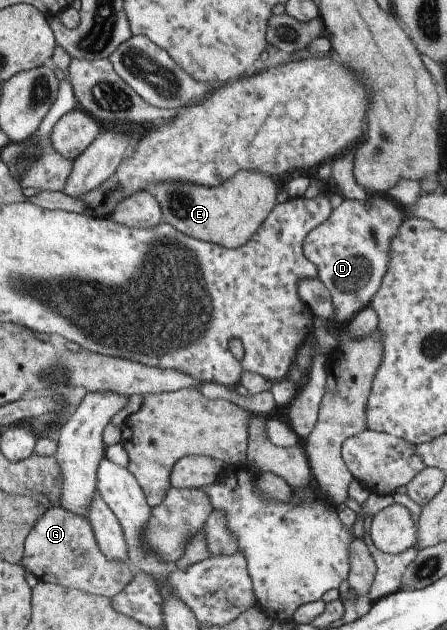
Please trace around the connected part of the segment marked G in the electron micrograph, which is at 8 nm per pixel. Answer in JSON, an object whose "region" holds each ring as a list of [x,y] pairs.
{"region":[[[62,507],[47,509],[27,533],[19,564],[36,579],[106,598],[120,593],[135,571],[129,561],[109,560],[97,546],[88,520]]]}

